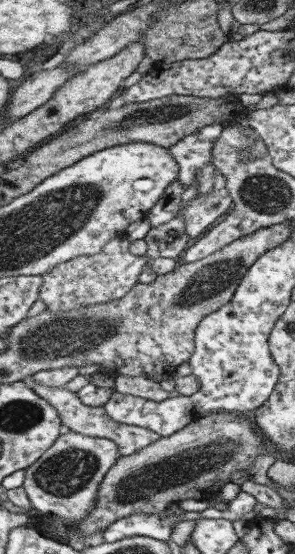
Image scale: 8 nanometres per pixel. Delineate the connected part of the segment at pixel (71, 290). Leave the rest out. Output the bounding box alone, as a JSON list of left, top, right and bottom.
[39,239,149,314]

